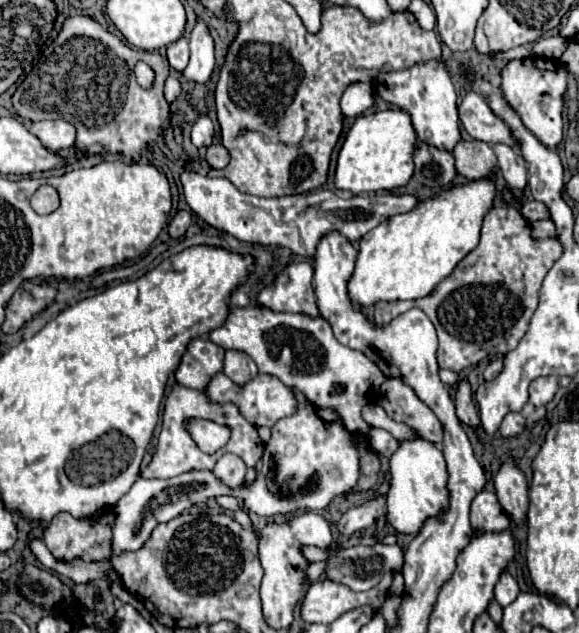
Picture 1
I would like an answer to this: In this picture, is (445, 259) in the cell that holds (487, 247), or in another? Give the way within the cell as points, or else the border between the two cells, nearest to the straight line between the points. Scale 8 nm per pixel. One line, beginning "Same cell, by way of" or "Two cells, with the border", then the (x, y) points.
Two cells, with the border (379, 303), (419, 300), (431, 294), (442, 280), (450, 276), (458, 262), (468, 252), (476, 248), (479, 242), (483, 217), (493, 207)

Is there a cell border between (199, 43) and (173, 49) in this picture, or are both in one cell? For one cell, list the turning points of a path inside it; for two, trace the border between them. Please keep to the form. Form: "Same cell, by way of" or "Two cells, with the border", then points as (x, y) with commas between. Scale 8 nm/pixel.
Two cells, with the border (182, 72), (184, 71), (184, 68), (186, 68), (189, 62), (189, 39)

